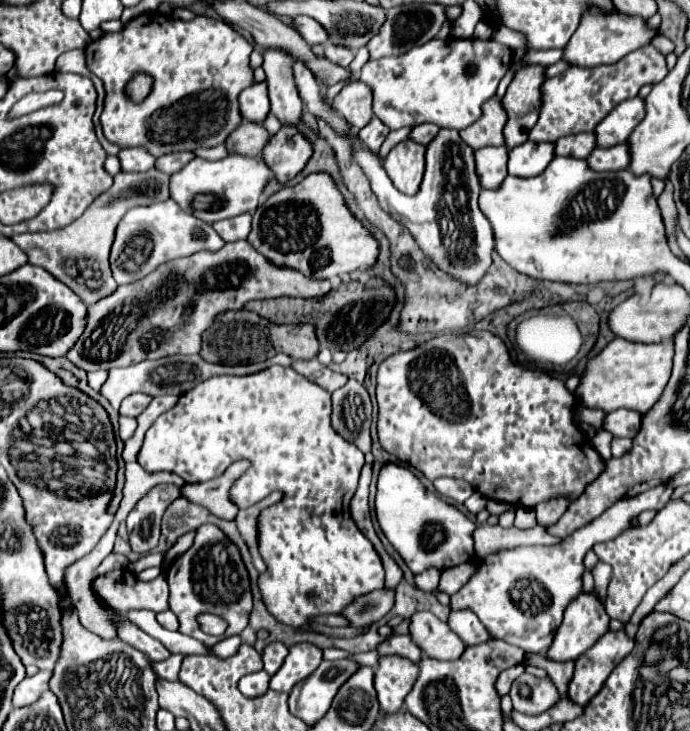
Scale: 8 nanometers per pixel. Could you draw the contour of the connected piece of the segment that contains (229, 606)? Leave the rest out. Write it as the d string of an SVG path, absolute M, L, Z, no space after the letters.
M202 525L196 529L194 545L168 565L166 579L170 585L170 611L180 621L180 633L212 647L222 641L222 637L208 637L206 633L200 633L200 627L196 625L196 617L200 613L216 613L228 621L224 639L240 635L240 631L248 625L248 615L252 611L250 577L238 547L216 525Z

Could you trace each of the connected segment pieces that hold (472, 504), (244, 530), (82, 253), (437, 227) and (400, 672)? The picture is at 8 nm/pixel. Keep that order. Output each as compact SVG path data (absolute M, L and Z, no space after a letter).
M474 493L464 505L466 505L466 509L468 509L470 513L476 515L476 513L480 513L480 511L486 507L486 501L488 501L486 497L480 497L480 493Z
M274 491L268 497L264 497L262 501L258 501L256 505L246 507L246 509L240 509L240 513L236 517L240 535L246 539L248 547L252 551L252 557L260 557L260 553L258 553L258 515L260 515L262 509L266 509L270 505L276 505L280 499L282 499L282 493L280 491Z
M156 167L146 173L120 171L114 177L114 185L106 193L102 193L84 211L84 215L78 217L68 227L44 231L44 233L16 235L14 241L28 255L28 263L44 267L56 279L60 279L62 283L72 287L86 301L86 305L92 305L92 303L100 301L100 297L112 295L118 287L118 283L112 277L110 263L108 263L108 255L110 255L110 247L114 241L114 231L116 231L118 221L132 207L150 205L150 203L158 203L158 201L168 199L170 197L168 183L170 183L170 175L156 169Z
M442 129L426 147L426 171L420 191L414 197L402 195L394 189L380 159L376 159L372 153L354 151L354 155L368 175L380 207L396 221L406 225L412 237L416 237L420 249L424 249L424 253L428 253L428 257L432 257L440 269L448 269L448 273L466 285L476 285L492 263L494 235L486 215L478 207L478 193L482 191L482 185L474 167L474 151L462 143L458 131Z
M380 657L374 685L384 715L400 711L406 695L412 691L418 673L418 665L412 665L404 657Z

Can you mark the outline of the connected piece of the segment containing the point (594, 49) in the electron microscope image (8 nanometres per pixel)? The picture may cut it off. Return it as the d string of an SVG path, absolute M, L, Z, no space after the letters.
M591 6L582 13L580 25L564 49L564 59L570 65L578 65L578 67L612 65L620 61L622 57L626 57L628 53L650 45L656 35L660 35L660 31L648 27L646 19L638 15L624 15L620 11L608 13L608 11Z

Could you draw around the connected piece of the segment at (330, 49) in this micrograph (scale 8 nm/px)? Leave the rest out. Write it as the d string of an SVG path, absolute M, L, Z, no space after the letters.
M326 45L326 59L334 65L340 65L344 69L348 69L348 65L352 63L354 59L354 51L348 51L344 47L338 47L338 45Z

